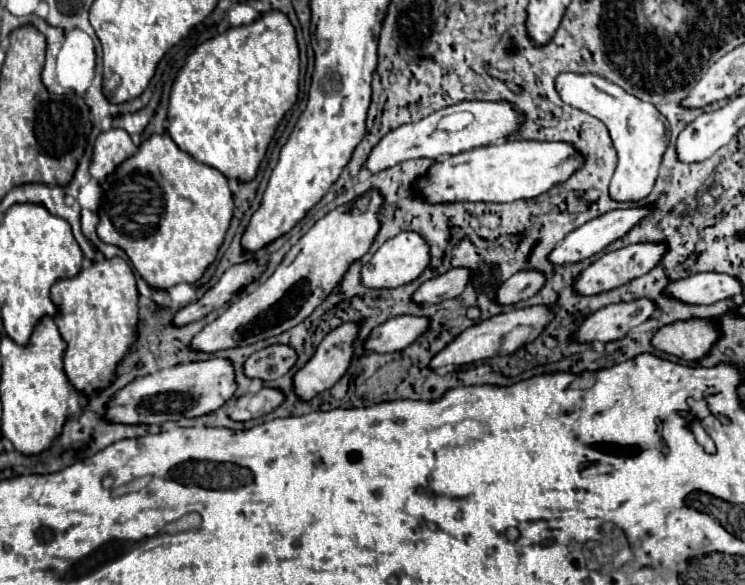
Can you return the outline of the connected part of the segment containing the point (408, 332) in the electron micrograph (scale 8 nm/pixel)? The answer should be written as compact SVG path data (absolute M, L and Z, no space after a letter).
M399 315L383 325L375 327L365 343L367 349L373 349L377 353L393 353L407 349L417 337L425 333L425 327L429 327L429 319L421 319L415 315Z

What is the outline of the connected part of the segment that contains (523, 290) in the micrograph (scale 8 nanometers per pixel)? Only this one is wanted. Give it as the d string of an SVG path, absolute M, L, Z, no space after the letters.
M519 271L497 289L497 303L515 305L519 301L533 297L543 285L545 275L541 271Z

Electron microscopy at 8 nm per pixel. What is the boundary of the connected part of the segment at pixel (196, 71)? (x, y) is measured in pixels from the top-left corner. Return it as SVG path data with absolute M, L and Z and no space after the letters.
M269 11L255 23L231 27L225 33L205 41L189 55L183 69L177 73L169 99L167 133L179 149L193 155L197 161L219 169L227 179L241 183L253 181L267 147L275 135L283 115L295 105L299 93L299 47L295 27L281 11Z

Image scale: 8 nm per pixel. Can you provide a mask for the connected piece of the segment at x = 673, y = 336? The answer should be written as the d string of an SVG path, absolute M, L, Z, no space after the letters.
M675 321L671 325L661 327L653 337L653 347L675 355L685 361L697 361L711 349L717 339L717 331L713 321Z

